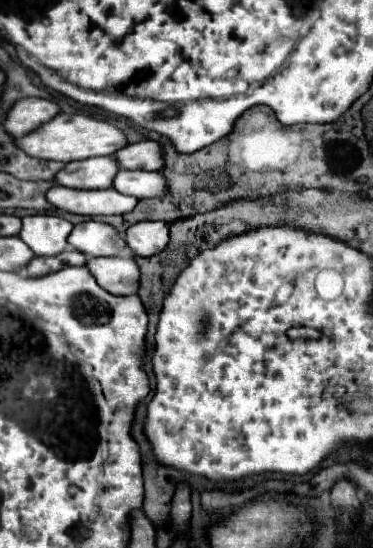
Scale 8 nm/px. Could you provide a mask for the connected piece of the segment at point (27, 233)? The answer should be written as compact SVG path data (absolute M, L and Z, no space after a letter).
M28 215L22 219L20 239L38 257L50 257L68 249L72 223L56 215Z

